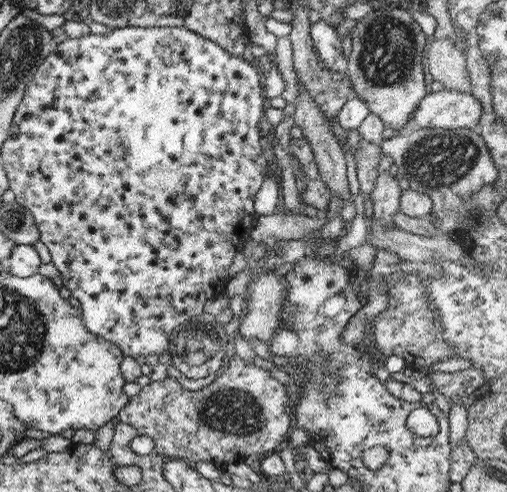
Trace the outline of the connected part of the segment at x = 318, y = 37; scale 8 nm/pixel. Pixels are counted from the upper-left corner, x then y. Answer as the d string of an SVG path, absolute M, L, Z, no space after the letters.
M313 17L310 24L310 38L323 67L333 70L333 62L341 57L341 40L335 28Z

